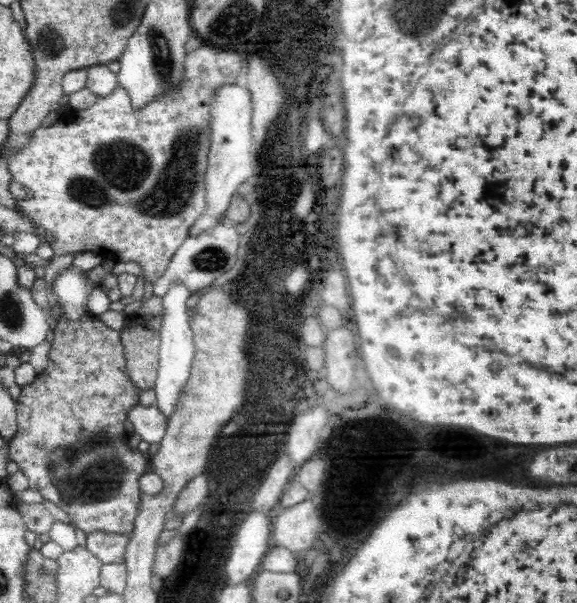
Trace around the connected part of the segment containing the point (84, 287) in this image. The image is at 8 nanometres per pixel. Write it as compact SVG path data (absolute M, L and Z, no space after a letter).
M72 265L58 274L52 289L58 297L61 309L70 319L90 314L86 302L95 288L91 280L77 267Z

